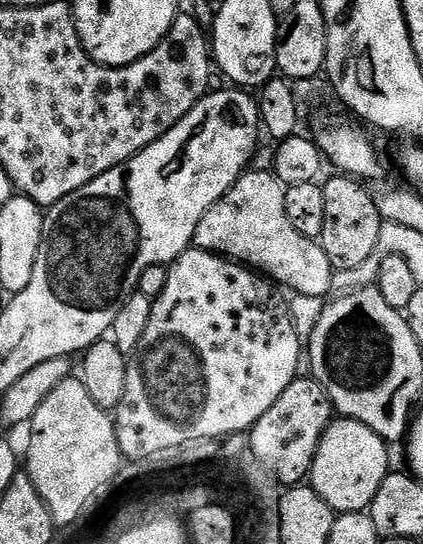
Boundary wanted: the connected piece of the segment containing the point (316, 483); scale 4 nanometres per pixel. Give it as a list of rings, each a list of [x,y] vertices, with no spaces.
[[[346,419],[332,420],[321,435],[311,464],[309,484],[329,503],[336,514],[361,513],[370,510],[377,487],[387,478],[388,442],[382,441],[365,423]]]

